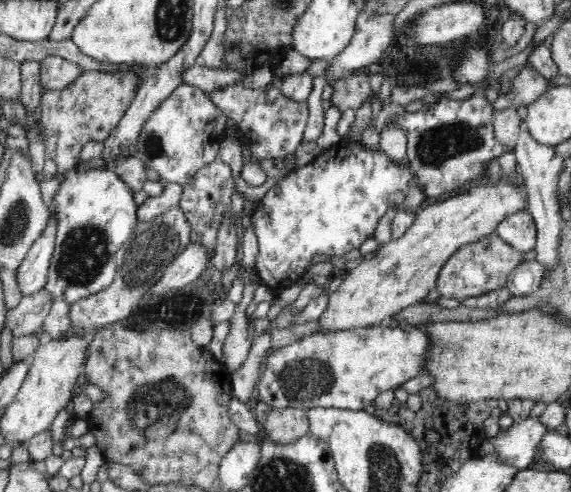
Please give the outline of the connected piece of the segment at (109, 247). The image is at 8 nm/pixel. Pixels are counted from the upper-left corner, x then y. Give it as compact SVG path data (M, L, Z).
M73 166L60 176L64 176L64 179L59 184L59 189L50 205L50 210L56 219L56 241L45 289L53 295L53 298L73 304L79 299L87 298L107 288L117 276L113 254L126 244L126 240L129 240L136 227L138 205L133 199L133 191L129 189L129 185L111 168L91 168L81 171Z

